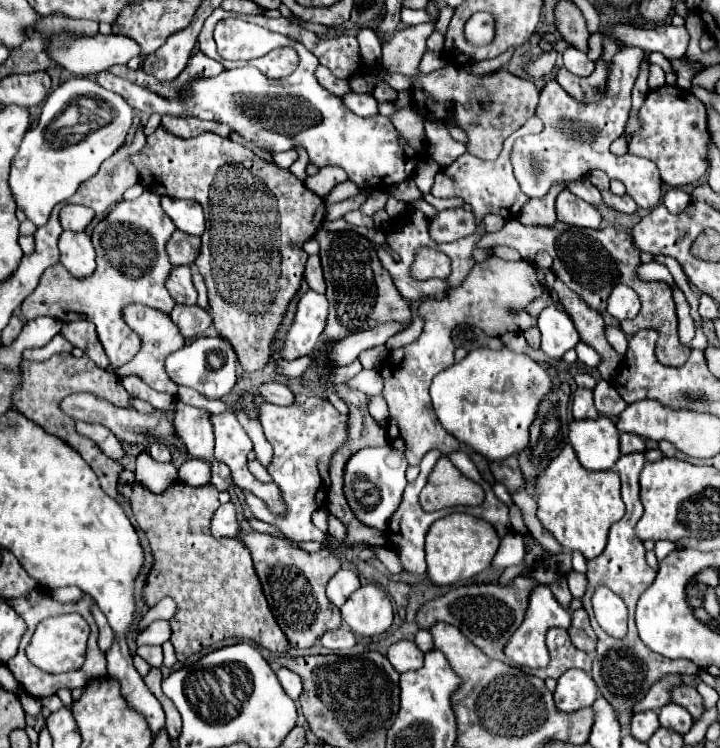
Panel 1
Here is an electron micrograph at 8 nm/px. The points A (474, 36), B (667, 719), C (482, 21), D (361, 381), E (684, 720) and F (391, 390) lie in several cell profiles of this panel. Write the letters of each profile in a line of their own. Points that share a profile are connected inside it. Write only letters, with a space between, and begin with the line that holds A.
A C
B E
D
F

